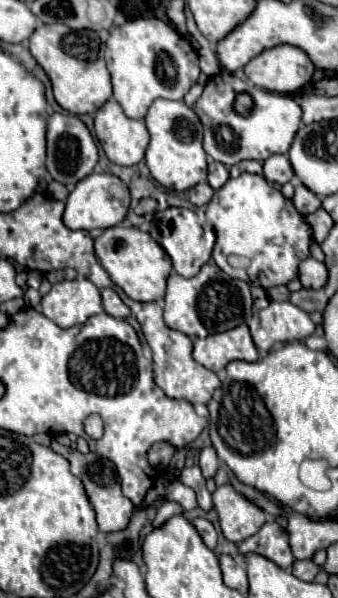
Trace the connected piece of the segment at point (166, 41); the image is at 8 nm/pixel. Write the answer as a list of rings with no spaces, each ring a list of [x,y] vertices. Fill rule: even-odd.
[[[140,17],[126,21],[120,27],[114,27],[110,31],[110,39],[106,41],[106,63],[108,71],[112,75],[114,85],[114,99],[120,103],[124,113],[130,119],[144,119],[150,103],[158,97],[164,99],[176,99],[180,101],[188,89],[198,81],[200,67],[198,67],[198,53],[194,47],[170,25],[156,17]],[[166,53],[170,57],[170,63],[174,65],[174,81],[164,81],[164,67],[158,69],[158,55]]]

